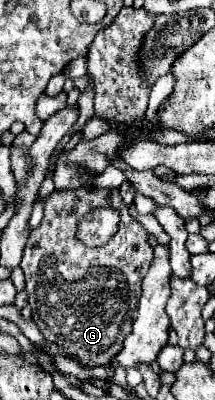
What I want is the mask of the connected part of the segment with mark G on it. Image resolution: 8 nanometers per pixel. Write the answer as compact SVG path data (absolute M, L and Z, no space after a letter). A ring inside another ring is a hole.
M77 189L69 193L53 191L45 201L45 215L37 229L31 229L21 269L25 273L25 289L29 293L29 305L33 309L33 321L47 341L55 341L65 347L69 353L77 355L85 365L105 365L111 361L121 349L125 337L131 333L131 325L137 317L137 301L141 297L141 279L149 271L149 263L153 259L153 247L147 243L147 231L139 221L135 221L129 213L129 207L121 201L119 191L105 189ZM109 205L119 211L119 231L111 237L111 241L103 247L87 247L77 239L77 225L83 215L93 209L101 209Z

